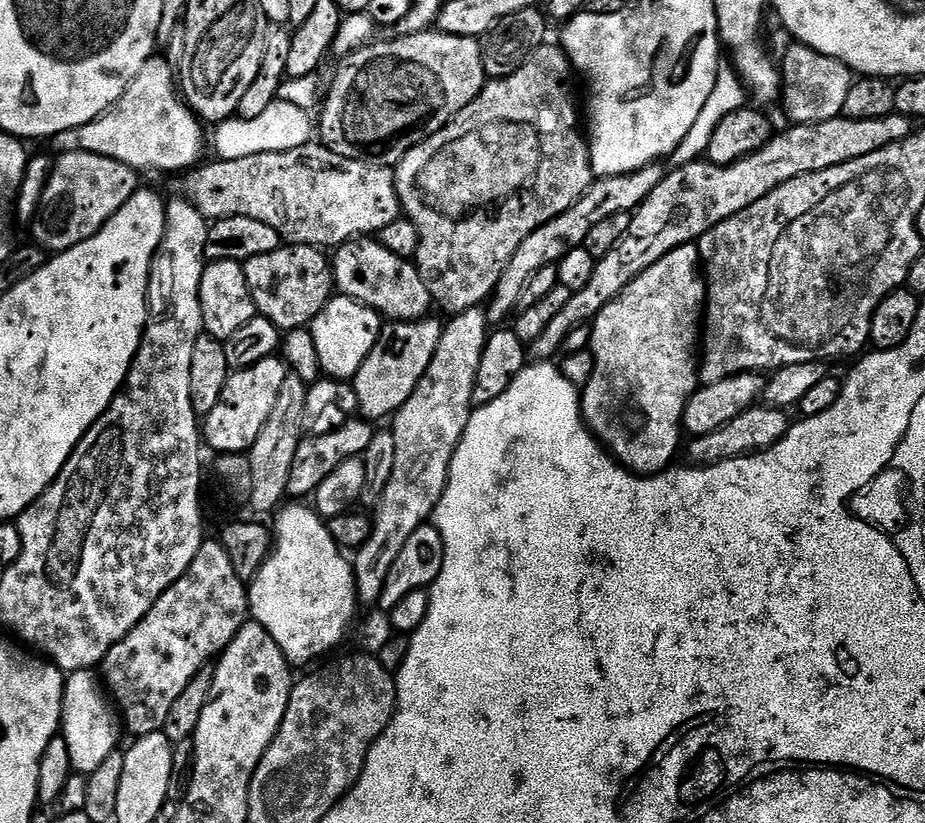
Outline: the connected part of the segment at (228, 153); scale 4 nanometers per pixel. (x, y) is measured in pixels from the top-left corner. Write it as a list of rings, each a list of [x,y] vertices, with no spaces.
[[[316,76],[306,78],[285,79],[280,85],[279,98],[258,118],[242,120],[233,118],[221,120],[216,128],[216,153],[221,160],[246,158],[250,154],[266,154],[267,152],[285,152],[309,143],[314,136],[314,120],[308,117],[308,108],[316,100]]]

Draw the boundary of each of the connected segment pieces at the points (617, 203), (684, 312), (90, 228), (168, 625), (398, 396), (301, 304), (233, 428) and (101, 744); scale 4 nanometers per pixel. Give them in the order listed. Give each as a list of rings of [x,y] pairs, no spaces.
[[[657,162],[647,164],[636,172],[627,172],[621,176],[602,176],[593,179],[586,194],[582,194],[582,198],[578,198],[578,202],[574,202],[574,206],[570,206],[570,210],[558,214],[558,218],[550,218],[550,222],[538,226],[538,230],[534,230],[534,234],[529,234],[522,242],[522,246],[518,246],[518,250],[514,250],[514,258],[510,258],[510,262],[506,262],[506,270],[502,270],[502,278],[498,278],[498,286],[487,301],[486,311],[489,325],[503,325],[500,323],[508,315],[509,319],[520,308],[522,290],[526,290],[532,275],[538,270],[542,270],[542,266],[559,264],[563,256],[570,254],[570,250],[583,248],[586,234],[590,234],[590,230],[594,230],[594,226],[598,226],[598,222],[603,222],[606,218],[614,218],[614,214],[635,212],[646,198],[650,198],[650,194],[654,194],[654,190],[658,190],[658,186],[664,181],[666,175],[664,166],[663,163]]]
[[[691,243],[638,274],[591,321],[594,374],[582,389],[580,410],[588,431],[633,474],[663,472],[675,461],[684,407],[698,387],[698,341],[705,311],[700,250]]]
[[[62,152],[55,157],[52,172],[48,176],[46,186],[42,190],[40,206],[36,209],[31,221],[32,236],[35,247],[43,248],[45,253],[65,252],[78,242],[90,238],[93,234],[121,208],[132,195],[138,191],[136,184],[137,169],[126,166],[109,156],[99,156],[89,152]]]
[[[205,539],[198,554],[194,554],[194,562],[190,562],[186,574],[171,584],[144,615],[142,622],[138,622],[138,626],[134,626],[126,638],[119,640],[104,655],[102,680],[122,717],[123,727],[127,731],[129,728],[133,732],[131,735],[136,738],[161,731],[174,701],[180,697],[182,690],[186,690],[186,686],[190,686],[190,678],[194,678],[194,674],[198,674],[204,664],[219,657],[249,616],[246,581],[238,578],[234,565],[230,562],[230,554],[226,554],[219,539]]]
[[[432,319],[398,320],[385,323],[381,327],[380,337],[374,350],[370,350],[366,362],[362,362],[358,374],[354,377],[356,406],[363,419],[369,422],[384,419],[387,421],[395,416],[396,411],[406,402],[406,398],[414,394],[442,338],[444,324]]]
[[[285,243],[270,254],[258,254],[258,258],[243,261],[243,266],[246,286],[250,286],[250,298],[254,298],[257,313],[281,330],[311,325],[312,319],[334,295],[329,257],[308,244]]]
[[[279,355],[267,356],[254,366],[233,371],[226,382],[226,390],[222,390],[222,398],[218,398],[218,406],[214,406],[203,421],[202,436],[207,447],[209,444],[216,454],[247,453],[258,434],[262,434],[270,410],[274,410],[274,402],[278,402],[278,390],[282,390],[282,382],[286,382],[289,374],[287,364]]]
[[[92,670],[71,673],[64,682],[62,737],[69,748],[69,760],[73,769],[80,774],[98,770],[98,766],[102,766],[102,762],[106,762],[106,758],[117,751],[120,732],[122,724],[117,709],[110,703],[97,673]]]

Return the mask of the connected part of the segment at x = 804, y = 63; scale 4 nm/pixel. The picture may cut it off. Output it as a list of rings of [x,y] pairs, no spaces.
[[[792,42],[789,45],[784,57],[778,60],[782,105],[789,121],[792,124],[817,124],[841,115],[854,79],[852,69],[838,62],[838,58],[826,58],[826,54],[818,54],[818,50],[810,50],[805,44]]]

